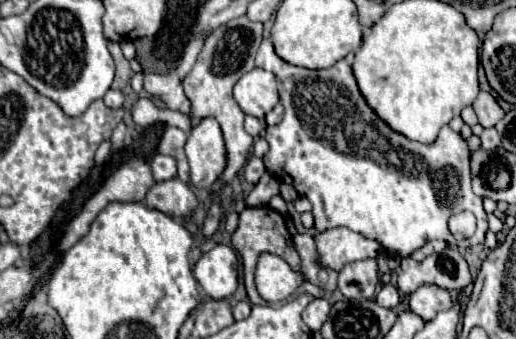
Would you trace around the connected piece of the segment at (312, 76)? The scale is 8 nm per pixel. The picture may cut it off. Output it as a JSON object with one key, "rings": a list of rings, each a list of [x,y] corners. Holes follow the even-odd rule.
{"rings":[[[264,38],[256,56],[256,66],[276,76],[280,102],[286,108],[282,122],[266,128],[264,138],[268,140],[270,150],[264,156],[264,166],[270,174],[294,186],[300,196],[310,200],[314,228],[318,232],[344,226],[362,234],[364,238],[378,242],[386,252],[398,254],[402,258],[410,256],[430,240],[444,240],[448,244],[456,244],[458,248],[484,242],[484,234],[488,230],[486,212],[482,208],[482,198],[472,192],[470,148],[458,132],[454,132],[450,126],[444,126],[434,144],[418,144],[394,132],[372,112],[372,108],[358,92],[348,60],[340,60],[334,66],[316,72],[298,68],[276,56],[272,40]],[[464,210],[476,214],[478,232],[468,240],[456,242],[448,230],[448,218]]]}

